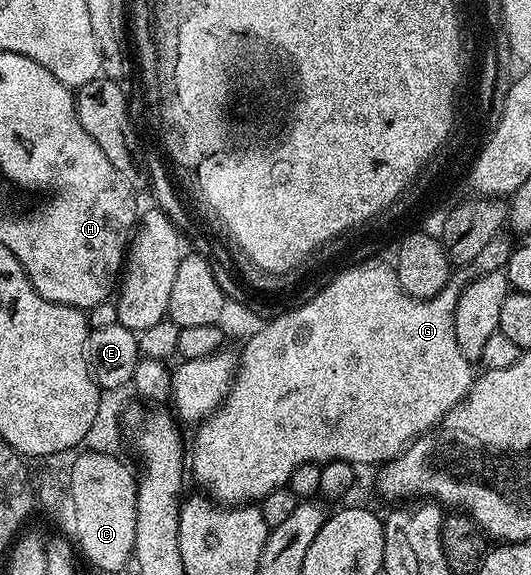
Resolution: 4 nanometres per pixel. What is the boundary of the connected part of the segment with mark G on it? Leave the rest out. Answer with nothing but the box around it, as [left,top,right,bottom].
[189,232,513,503]

